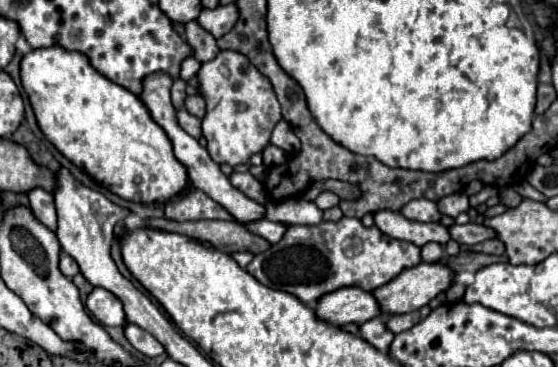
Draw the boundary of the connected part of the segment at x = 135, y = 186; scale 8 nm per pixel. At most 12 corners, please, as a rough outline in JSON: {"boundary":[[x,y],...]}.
{"boundary":[[31,49],[21,85],[71,163],[133,203],[189,187],[137,95],[79,51]]}

